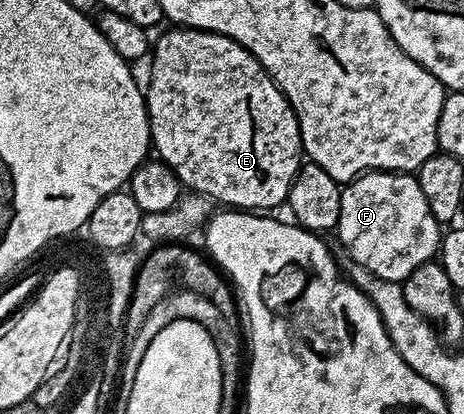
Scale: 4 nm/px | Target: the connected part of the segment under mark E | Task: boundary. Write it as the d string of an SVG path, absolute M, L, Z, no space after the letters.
M175 26L170 30L172 32L165 33L156 44L154 41L153 51L149 56L151 81L145 84L147 121L151 123L151 143L154 151L159 151L158 159L171 168L184 189L207 197L208 201L220 200L223 203L220 205L231 210L275 210L271 208L277 207L278 204L282 205L286 201L291 184L295 181L295 175L299 172L301 157L304 155L299 123L295 117L295 111L291 109L291 104L283 97L283 91L276 86L271 75L260 66L259 59L252 52L241 47L237 41L216 32L202 32L196 28Z

